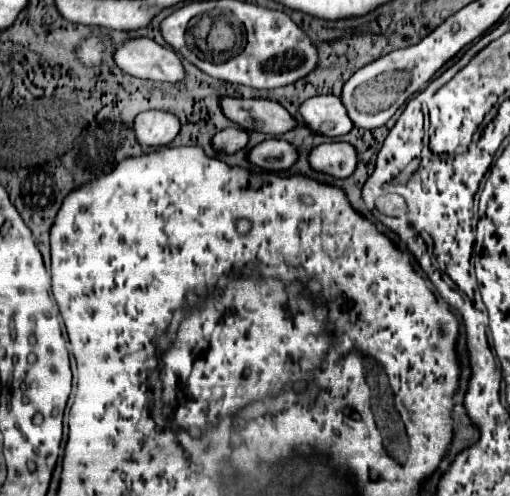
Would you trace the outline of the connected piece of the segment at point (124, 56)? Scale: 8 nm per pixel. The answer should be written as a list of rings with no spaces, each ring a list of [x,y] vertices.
[[[130,38],[114,50],[114,62],[120,70],[136,78],[160,82],[178,82],[184,78],[184,68],[178,54],[150,38]]]

